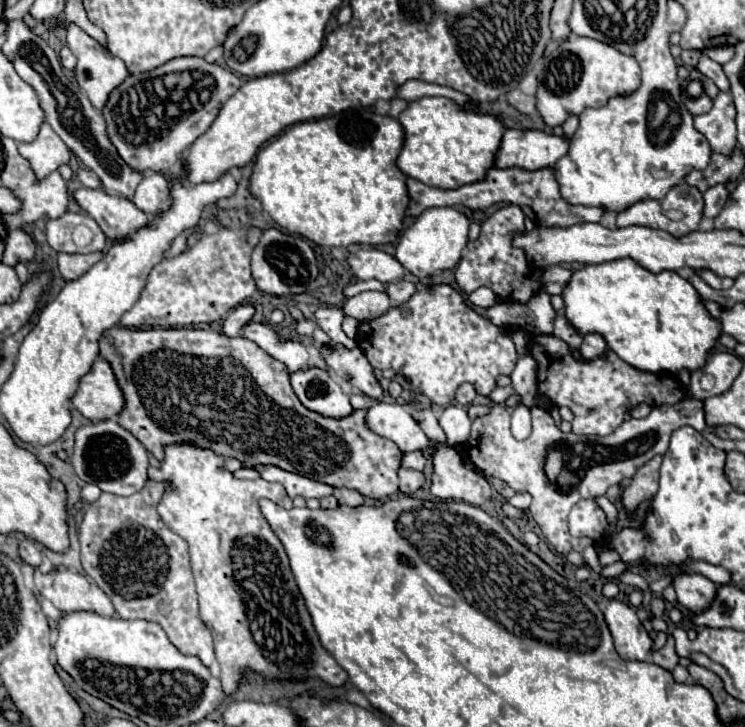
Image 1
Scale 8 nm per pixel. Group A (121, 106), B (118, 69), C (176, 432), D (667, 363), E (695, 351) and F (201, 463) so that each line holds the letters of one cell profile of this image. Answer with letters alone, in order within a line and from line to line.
A
B
C
D E
F

